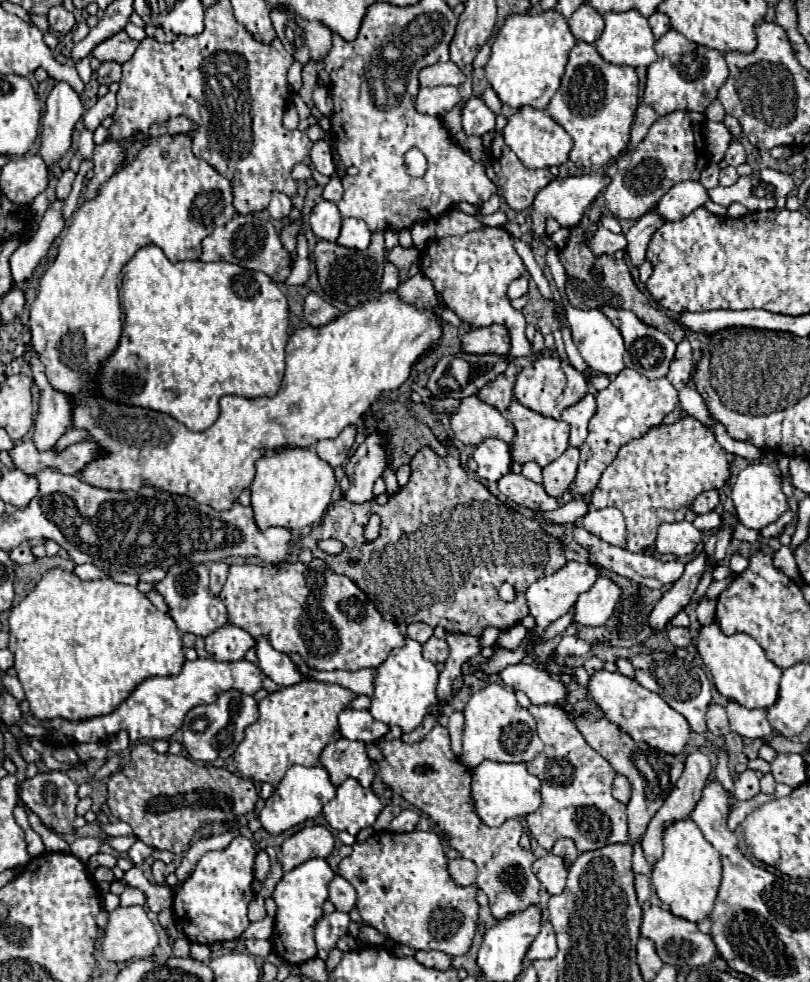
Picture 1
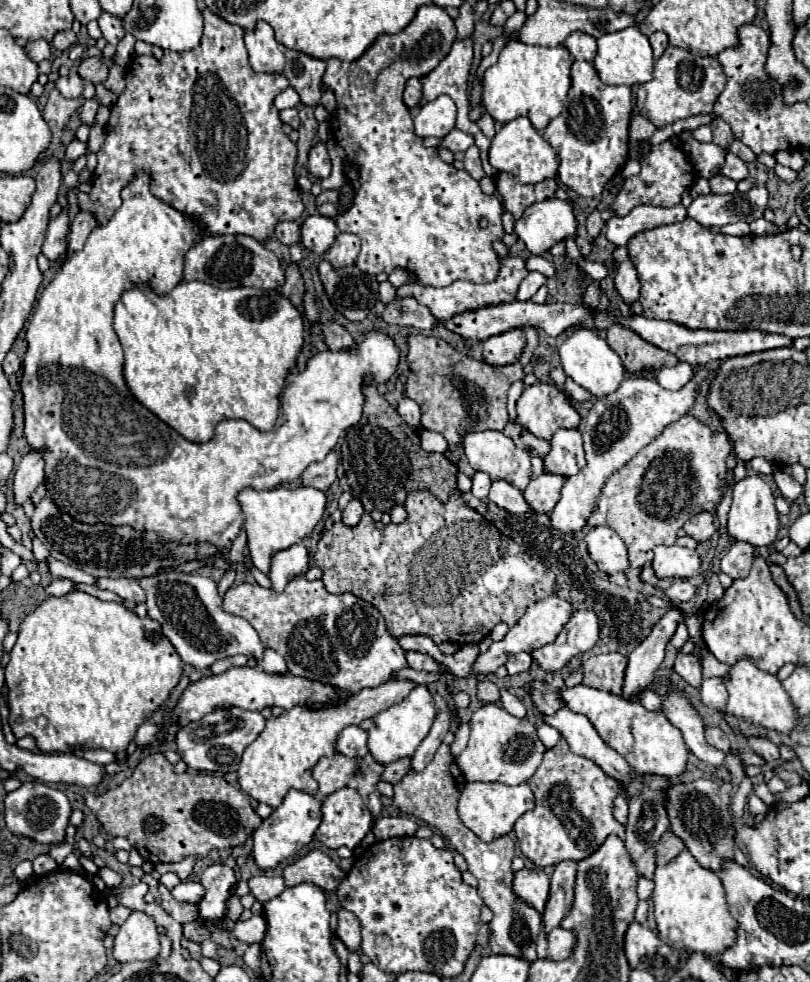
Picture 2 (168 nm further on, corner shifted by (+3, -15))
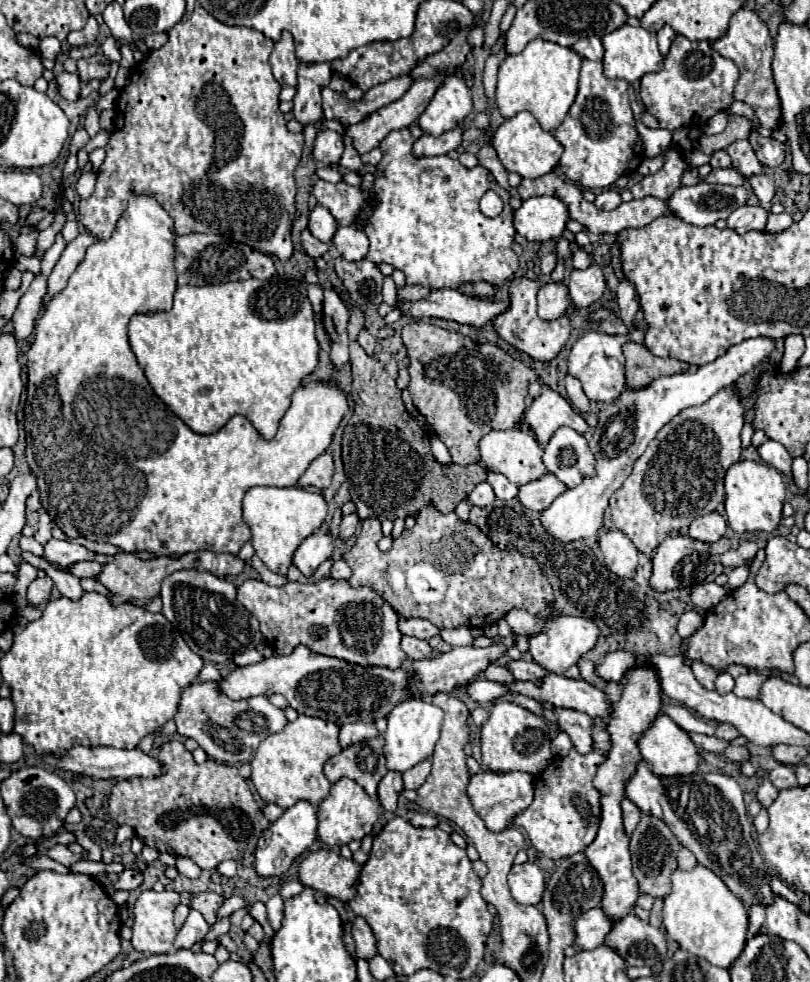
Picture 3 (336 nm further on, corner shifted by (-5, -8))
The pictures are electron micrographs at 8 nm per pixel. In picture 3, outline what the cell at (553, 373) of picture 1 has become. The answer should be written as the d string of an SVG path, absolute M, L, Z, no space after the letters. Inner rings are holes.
M545 388L539 398L533 400L533 404L525 412L525 422L535 432L535 438L539 444L547 444L557 428L567 426L573 428L579 434L587 432L587 422L581 418L579 412L575 412L569 402L553 392L551 388Z

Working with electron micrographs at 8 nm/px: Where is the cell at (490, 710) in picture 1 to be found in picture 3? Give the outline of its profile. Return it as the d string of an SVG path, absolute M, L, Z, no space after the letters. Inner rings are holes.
M499 702L491 708L489 720L481 728L481 752L483 764L493 772L521 770L537 776L553 760L551 736L545 720L513 702Z

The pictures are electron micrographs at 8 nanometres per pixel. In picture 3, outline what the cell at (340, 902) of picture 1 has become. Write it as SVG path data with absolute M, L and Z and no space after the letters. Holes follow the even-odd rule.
M357 916L353 922L353 938L357 944L357 956L363 960L371 960L373 956L377 956L377 940L369 928L369 924Z

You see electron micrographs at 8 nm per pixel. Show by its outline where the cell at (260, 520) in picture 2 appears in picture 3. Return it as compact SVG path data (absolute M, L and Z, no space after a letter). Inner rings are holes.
M251 488L243 498L243 520L253 532L251 544L261 562L277 574L287 574L299 544L319 530L327 516L327 504L321 494L303 488Z

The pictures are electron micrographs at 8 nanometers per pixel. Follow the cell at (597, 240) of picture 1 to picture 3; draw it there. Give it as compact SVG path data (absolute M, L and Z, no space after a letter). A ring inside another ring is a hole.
M613 188L603 190L603 192L597 194L597 198L595 198L595 206L601 208L601 210L613 210L613 208L617 208L619 204L621 204L621 196L619 196L619 192L613 190Z

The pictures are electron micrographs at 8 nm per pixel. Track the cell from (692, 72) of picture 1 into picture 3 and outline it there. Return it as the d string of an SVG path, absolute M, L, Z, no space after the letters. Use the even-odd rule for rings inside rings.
M677 36L665 58L661 72L647 74L641 78L641 100L645 110L659 120L665 130L677 130L681 126L703 126L717 112L727 110L733 104L733 88L739 80L739 70L733 60L723 58L711 42L689 40Z

